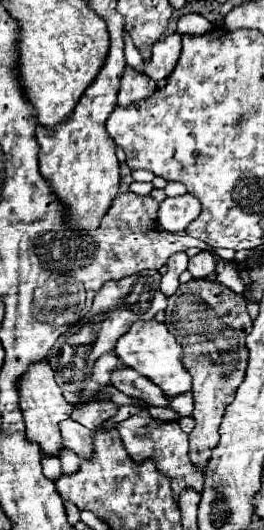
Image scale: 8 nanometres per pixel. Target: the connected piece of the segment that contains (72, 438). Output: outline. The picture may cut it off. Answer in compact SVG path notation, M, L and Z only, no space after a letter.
M66 419L60 423L60 431L62 431L64 447L72 449L82 457L88 457L88 453L92 453L92 433L84 429L80 423Z

